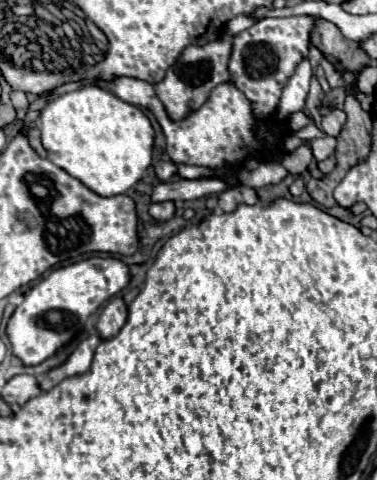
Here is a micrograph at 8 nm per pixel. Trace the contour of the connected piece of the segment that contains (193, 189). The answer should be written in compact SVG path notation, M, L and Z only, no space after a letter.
M197 178L197 180L177 180L177 182L161 182L153 188L151 200L197 200L209 194L219 194L229 190L229 184L221 178Z

